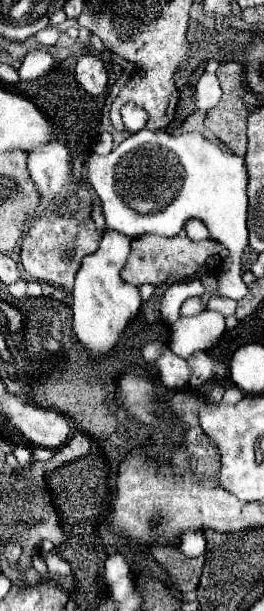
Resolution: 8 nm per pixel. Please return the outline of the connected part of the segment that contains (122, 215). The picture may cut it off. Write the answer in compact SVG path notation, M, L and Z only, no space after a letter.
M142 129L128 135L108 155L92 153L76 175L78 183L88 183L102 201L106 229L138 237L148 231L172 237L188 219L200 219L214 241L228 249L228 257L216 277L218 297L242 299L248 289L240 277L242 257L248 249L248 177L244 157L220 149L200 133L170 135L166 131Z

